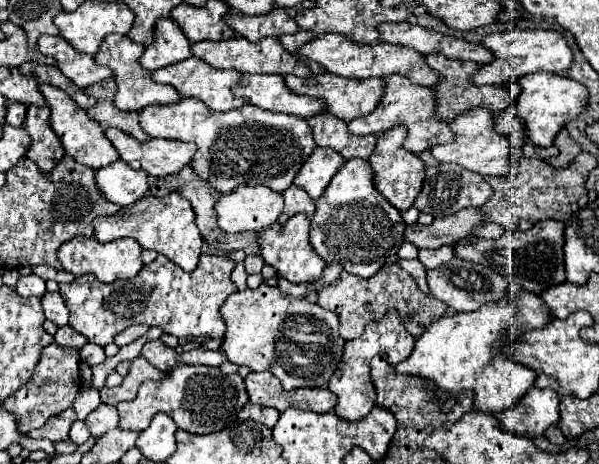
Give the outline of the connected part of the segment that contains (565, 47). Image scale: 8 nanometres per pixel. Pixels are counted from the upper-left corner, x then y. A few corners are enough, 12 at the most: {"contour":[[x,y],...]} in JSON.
{"contour":[[548,29],[492,33],[496,59],[476,85],[506,85],[536,71],[566,75],[574,53]]}

